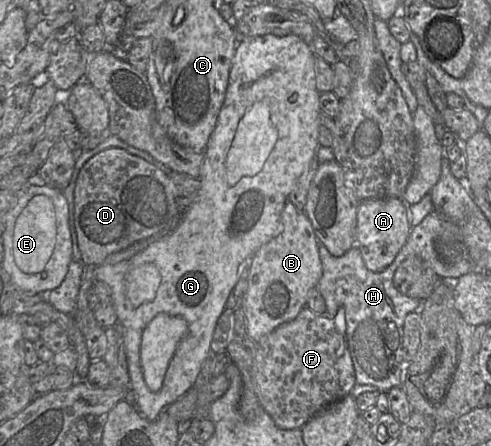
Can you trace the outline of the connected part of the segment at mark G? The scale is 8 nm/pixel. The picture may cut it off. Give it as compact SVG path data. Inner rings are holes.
M267 34L264 36L248 37L243 41L239 42L236 46L235 54L231 63L225 99L219 112L214 131L212 132L207 147L204 151L204 160L202 163L200 176L198 177L201 182L201 187L197 197L192 202L192 204L187 209L185 209L178 225L168 236L158 242L149 245L147 248L132 257L130 260L122 261L114 265L102 263L102 265L99 265L94 269L94 283L95 280L101 280L107 283L112 290L112 305L116 310L118 323L121 323L125 328L125 348L128 363L128 372L130 377L130 388L135 394L135 405L137 409L146 419L150 421L156 420L160 413L164 411L164 409L168 405L183 396L189 389L194 386L196 379L200 374L201 367L208 353L211 351L211 342L213 339L216 324L220 315L226 308L226 301L228 299L228 296L234 290L234 287L238 281L238 277L240 276L240 271L259 248L261 248L275 236L280 234L282 224L282 212L285 204L289 201L289 196L295 188L299 178L308 168L310 162L316 155L316 151L320 146L318 118L321 110L319 104L320 92L316 87L314 56L315 55L311 46L305 43L299 36L293 34L282 37ZM259 101L263 101L269 106L272 126L277 133L277 142L269 157L267 158L262 170L258 174L252 177L243 177L234 186L229 186L227 183L227 175L225 171L227 151L235 137L239 121L244 116L247 109L250 108L255 102ZM145 263L152 263L157 266L161 274L161 282L153 301L143 304L141 306L133 306L127 299L127 273L130 269Z

